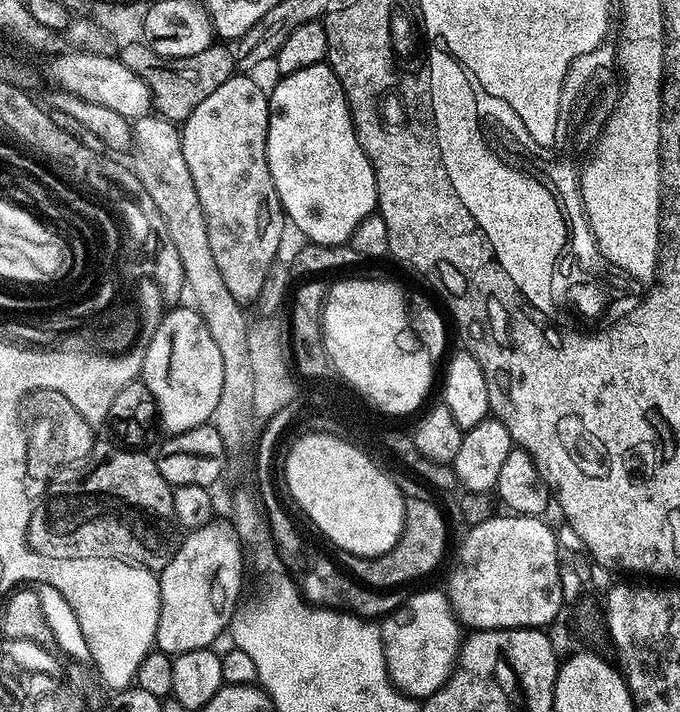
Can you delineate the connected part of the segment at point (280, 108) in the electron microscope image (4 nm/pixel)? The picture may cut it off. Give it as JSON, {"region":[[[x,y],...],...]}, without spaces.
{"region":[[[327,62],[306,66],[306,70],[294,70],[294,74],[280,76],[277,84],[270,88],[268,97],[268,137],[266,138],[266,158],[270,166],[270,178],[274,178],[274,186],[278,190],[280,205],[284,208],[284,215],[305,237],[305,241],[314,244],[348,244],[352,239],[352,234],[358,222],[362,222],[366,217],[373,215],[377,211],[376,203],[376,179],[372,164],[368,160],[368,155],[362,150],[362,146],[356,137],[356,128],[352,124],[352,115],[348,109],[348,99],[334,74],[334,70]]]}

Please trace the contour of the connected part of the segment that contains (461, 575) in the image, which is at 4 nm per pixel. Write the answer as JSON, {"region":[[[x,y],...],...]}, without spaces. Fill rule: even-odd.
{"region":[[[493,514],[486,522],[473,524],[467,529],[456,565],[448,576],[446,595],[452,613],[468,630],[485,628],[539,628],[555,621],[561,614],[560,607],[566,604],[560,573],[560,552],[556,549],[556,536],[552,528],[539,516]]]}

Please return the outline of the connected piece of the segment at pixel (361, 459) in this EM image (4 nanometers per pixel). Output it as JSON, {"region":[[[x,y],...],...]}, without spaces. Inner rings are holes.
{"region":[[[305,431],[298,435],[296,441],[292,444],[292,449],[289,450],[288,456],[283,457],[284,473],[286,474],[286,482],[290,494],[295,498],[296,505],[306,513],[314,522],[314,526],[318,526],[318,530],[327,540],[340,549],[341,552],[349,552],[355,556],[381,556],[386,554],[396,545],[398,538],[402,534],[402,526],[404,525],[404,501],[405,497],[400,493],[399,483],[395,479],[391,480],[378,465],[375,464],[373,457],[368,452],[361,449],[356,443],[351,440],[344,439],[340,436],[332,436],[330,433]]]}

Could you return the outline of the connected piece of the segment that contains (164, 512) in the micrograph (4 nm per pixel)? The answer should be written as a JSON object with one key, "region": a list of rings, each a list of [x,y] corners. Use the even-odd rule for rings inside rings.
{"region":[[[119,450],[112,452],[105,460],[100,460],[81,480],[68,480],[65,484],[52,482],[47,485],[48,493],[41,500],[35,501],[32,513],[30,514],[27,543],[38,554],[44,554],[46,558],[114,558],[127,564],[134,564],[138,568],[148,568],[154,574],[158,574],[174,558],[174,554],[180,549],[182,539],[182,529],[179,522],[174,518],[174,498],[172,497],[173,485],[162,478],[158,470],[155,459],[151,455],[147,456],[144,450]]]}

